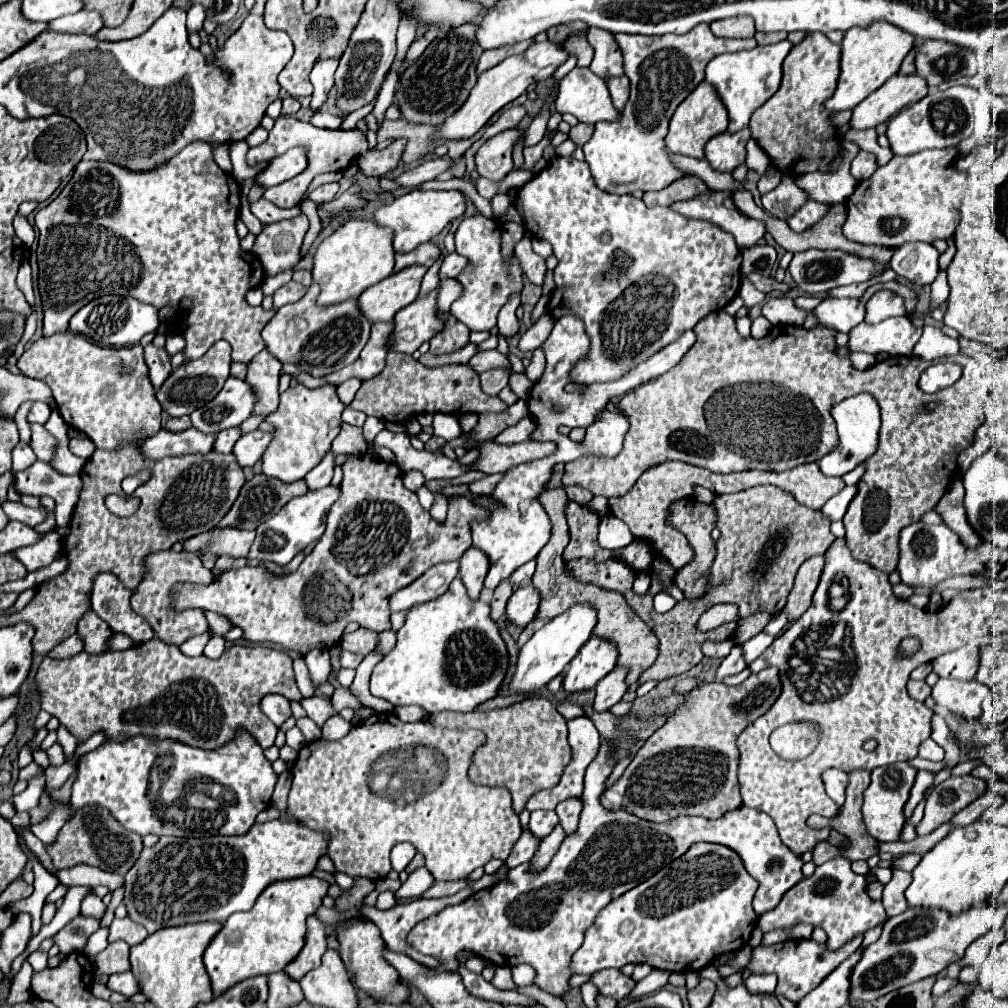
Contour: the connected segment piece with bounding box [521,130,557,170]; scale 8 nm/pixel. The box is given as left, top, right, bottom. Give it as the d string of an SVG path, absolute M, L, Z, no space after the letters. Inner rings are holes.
M546 130L544 138L537 145L532 147L525 147L523 150L524 164L521 169L531 170L537 161L543 156L544 149L550 144L553 135L556 133Z

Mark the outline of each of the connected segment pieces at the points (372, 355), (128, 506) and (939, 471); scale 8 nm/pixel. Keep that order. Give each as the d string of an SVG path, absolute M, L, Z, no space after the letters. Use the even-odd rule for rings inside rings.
M391 322L389 324L375 324L371 328L371 336L369 336L365 348L361 350L359 358L353 364L349 364L349 366L345 366L345 368L341 368L337 372L331 372L331 374L323 376L323 378L313 378L309 372L301 372L297 376L297 380L311 386L311 388L317 388L319 384L325 384L325 382L337 386L337 384L341 384L343 380L347 380L351 376L367 380L367 378L379 374L383 370L383 364L385 364L385 356L387 356L385 340L387 340L391 328L393 328Z
M107 496L107 508L113 510L117 516L131 516L139 508L139 498L121 498L121 496Z
M723 310L719 312L711 312L707 314L703 320L697 322L697 326L693 328L697 340L695 344L685 352L685 356L681 358L681 362L677 366L673 366L667 374L655 378L655 380L649 380L647 384L641 384L639 388L627 392L619 404L625 412L625 416L629 418L629 432L625 434L625 444L623 444L623 450L619 456L615 458L579 458L575 462L569 462L565 464L565 474L563 474L563 486L581 486L589 492L593 492L595 496L605 496L605 498L613 498L613 496L623 496L627 494L635 480L651 466L657 466L665 460L681 460L681 462L687 462L687 464L693 464L693 466L701 466L701 468L707 468L711 472L721 472L721 474L727 474L727 472L741 472L741 470L767 470L767 472L783 472L783 470L789 470L793 466L799 466L799 464L805 464L805 462L811 462L811 456L813 454L819 454L819 456L825 456L829 452L835 450L835 446L839 446L839 438L837 438L837 428L833 424L833 418L831 418L831 408L833 404L849 398L851 394L861 394L861 392L869 392L879 408L881 408L881 428L879 428L879 446L875 450L873 456L869 456L863 464L865 464L865 474L861 476L861 480L857 482L857 494L855 498L851 500L849 508L847 508L847 514L843 516L843 524L845 524L845 530L847 530L847 546L851 546L851 554L857 558L857 560L863 560L883 572L893 572L897 568L897 562L899 562L899 548L897 548L897 542L899 542L899 532L911 524L911 522L919 522L927 512L931 512L939 498L943 496L943 492L947 490L949 486L949 480L953 480L955 476L955 470L957 470L957 456L961 450L965 450L967 446L971 446L973 442L973 434L975 430L983 424L983 408L979 406L973 406L973 404L967 404L965 402L965 382L969 382L969 358L967 356L953 356L953 358L939 358L939 360L923 360L923 358L917 358L917 356L889 356L885 358L883 362L879 364L873 364L871 368L867 370L857 370L851 366L851 362L847 360L839 360L837 356L831 356L831 348L835 348L835 332L833 328L827 328L827 326L815 326L811 330L807 328L797 328L797 326L773 326L771 332L763 338L743 338L737 328L735 328L735 318ZM933 362L955 362L955 364L961 364L963 366L963 376L949 388L941 390L941 392L935 392L935 394L925 394L921 388L919 388L919 376L925 368L933 366ZM929 402L939 402L939 406L935 410L929 410L927 404Z

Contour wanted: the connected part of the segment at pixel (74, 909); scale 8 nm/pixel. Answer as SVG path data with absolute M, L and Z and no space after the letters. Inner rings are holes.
M72 886L69 888L62 905L57 908L57 912L51 922L41 927L39 933L29 941L25 952L20 954L13 961L11 966L11 974L13 977L20 970L25 958L37 950L43 940L54 936L66 924L78 916L80 913L81 901L87 893L88 888L84 886Z

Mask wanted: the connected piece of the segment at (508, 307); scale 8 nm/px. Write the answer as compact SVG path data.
M513 294L507 304L499 310L499 320L497 320L497 328L499 328L499 334L503 334L505 338L507 336L513 336L517 330L519 330L519 320L515 316L515 310L519 308L521 304L521 294Z

